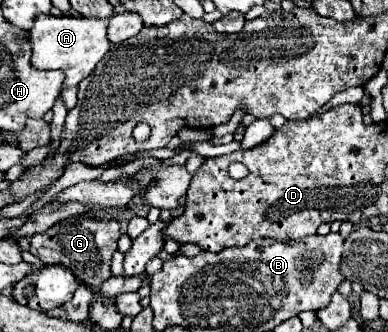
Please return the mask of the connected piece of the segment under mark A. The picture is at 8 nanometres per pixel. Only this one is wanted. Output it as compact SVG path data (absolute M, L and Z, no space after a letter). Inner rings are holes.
M38 16L30 28L32 42L32 66L34 68L60 68L66 74L64 86L76 86L80 80L90 76L102 56L110 50L108 20L82 18L82 16Z

